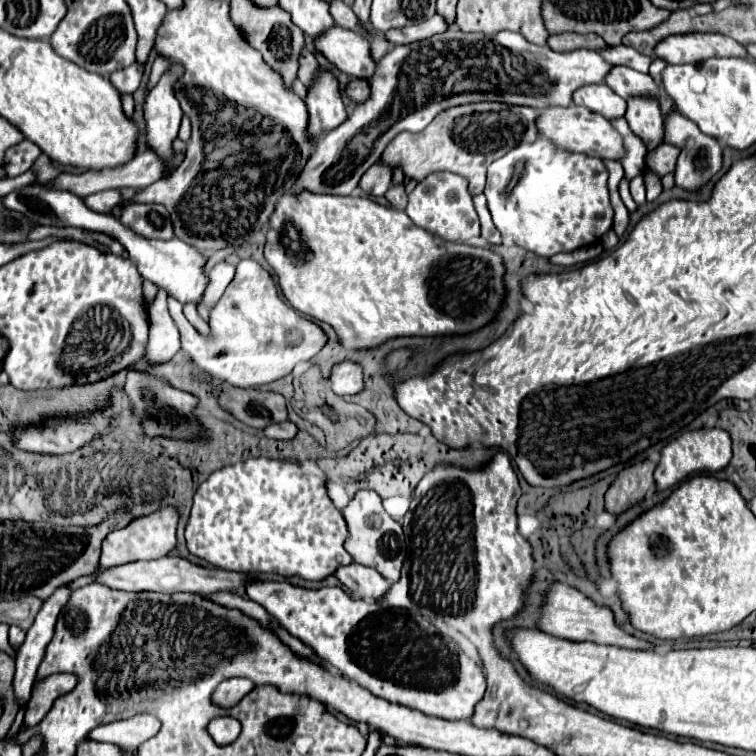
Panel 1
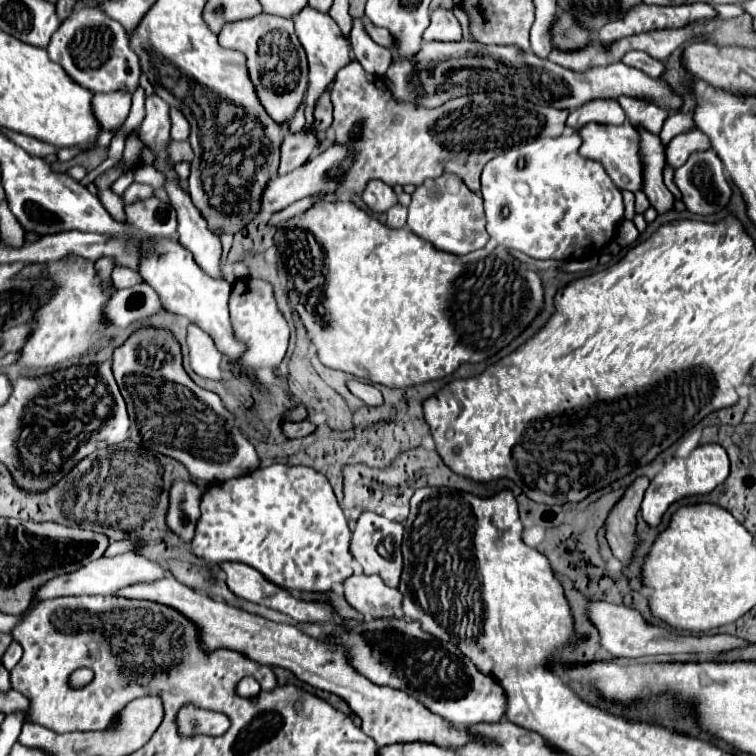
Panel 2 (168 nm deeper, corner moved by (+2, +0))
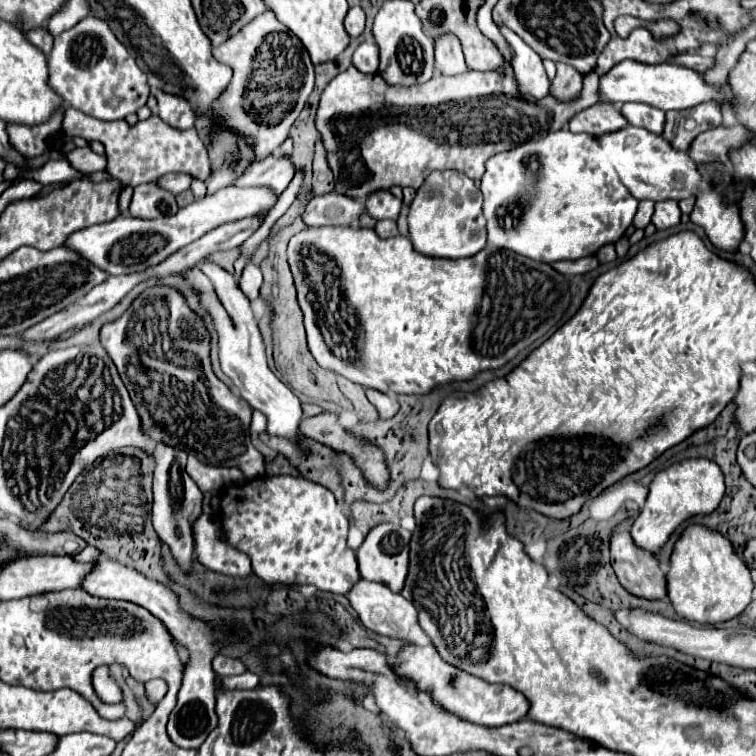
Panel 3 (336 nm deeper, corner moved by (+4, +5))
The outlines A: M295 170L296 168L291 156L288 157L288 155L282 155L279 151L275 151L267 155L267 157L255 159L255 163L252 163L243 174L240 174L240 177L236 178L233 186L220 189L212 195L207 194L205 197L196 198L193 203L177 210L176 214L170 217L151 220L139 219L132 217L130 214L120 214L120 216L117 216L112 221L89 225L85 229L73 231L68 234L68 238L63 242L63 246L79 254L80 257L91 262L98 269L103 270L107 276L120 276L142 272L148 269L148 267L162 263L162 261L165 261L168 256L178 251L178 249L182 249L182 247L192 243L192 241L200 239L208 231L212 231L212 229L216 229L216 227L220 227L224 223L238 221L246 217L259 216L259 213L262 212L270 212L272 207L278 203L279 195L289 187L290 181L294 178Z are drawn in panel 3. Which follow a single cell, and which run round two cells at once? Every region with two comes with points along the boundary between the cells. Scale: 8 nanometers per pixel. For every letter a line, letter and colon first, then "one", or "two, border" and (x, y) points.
A: two, border (233, 186), (264, 185), (269, 187), (278, 196)

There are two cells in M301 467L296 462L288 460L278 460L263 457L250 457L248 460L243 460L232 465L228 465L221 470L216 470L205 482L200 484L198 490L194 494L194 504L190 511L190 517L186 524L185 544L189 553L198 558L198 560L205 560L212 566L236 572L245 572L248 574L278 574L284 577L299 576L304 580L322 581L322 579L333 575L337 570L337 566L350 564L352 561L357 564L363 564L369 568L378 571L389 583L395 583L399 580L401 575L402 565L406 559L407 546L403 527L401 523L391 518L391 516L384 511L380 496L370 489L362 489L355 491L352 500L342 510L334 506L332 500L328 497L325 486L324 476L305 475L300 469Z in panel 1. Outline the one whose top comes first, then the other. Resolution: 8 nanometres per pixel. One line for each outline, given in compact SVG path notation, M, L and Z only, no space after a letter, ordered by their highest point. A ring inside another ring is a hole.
M250 457L216 470L200 484L186 524L185 544L189 553L212 566L248 574L299 576L304 580L322 581L333 575L337 566L353 560L344 549L349 532L341 510L328 497L324 476L305 475L296 462Z
M357 489L341 513L349 532L343 546L352 560L378 571L389 583L398 581L407 553L405 536L401 523L384 511L380 496L374 490Z

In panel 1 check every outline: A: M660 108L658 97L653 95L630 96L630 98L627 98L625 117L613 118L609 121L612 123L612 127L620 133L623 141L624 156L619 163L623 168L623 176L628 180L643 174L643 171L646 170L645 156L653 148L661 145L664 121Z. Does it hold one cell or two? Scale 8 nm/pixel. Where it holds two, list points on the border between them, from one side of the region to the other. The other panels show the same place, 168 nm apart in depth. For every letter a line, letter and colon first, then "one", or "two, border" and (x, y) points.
A: two, border (625, 116), (625, 120), (630, 128), (643, 139), (649, 150)

